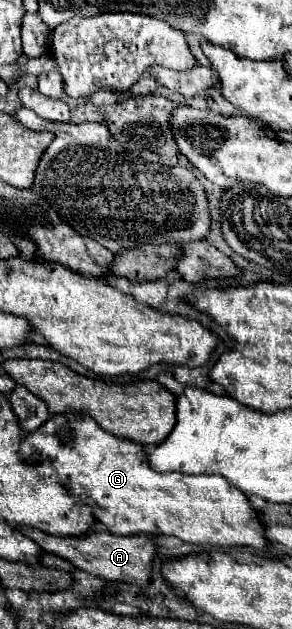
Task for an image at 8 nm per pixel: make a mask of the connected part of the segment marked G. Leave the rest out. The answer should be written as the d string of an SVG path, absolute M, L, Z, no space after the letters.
M51 415L35 433L23 435L17 455L23 463L29 463L29 457L31 463L51 459L63 487L79 503L89 505L95 521L115 535L175 535L197 545L267 547L257 511L227 479L219 475L161 475L149 467L139 443L101 431L89 415Z

